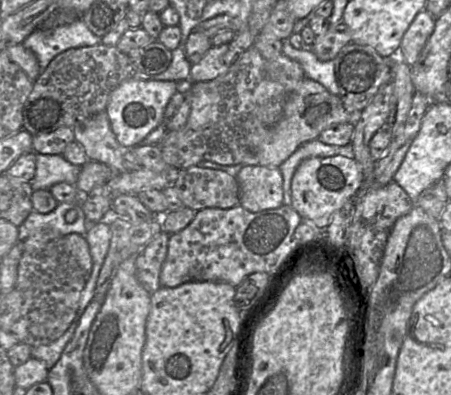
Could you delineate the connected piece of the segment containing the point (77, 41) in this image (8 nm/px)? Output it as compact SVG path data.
M77 18L70 24L37 29L22 43L35 53L43 72L58 54L71 48L101 44L101 41L102 37L95 35L81 18Z

